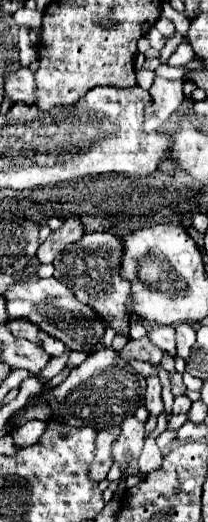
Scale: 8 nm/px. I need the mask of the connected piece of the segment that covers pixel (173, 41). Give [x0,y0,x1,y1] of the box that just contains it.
[160,32,182,63]

